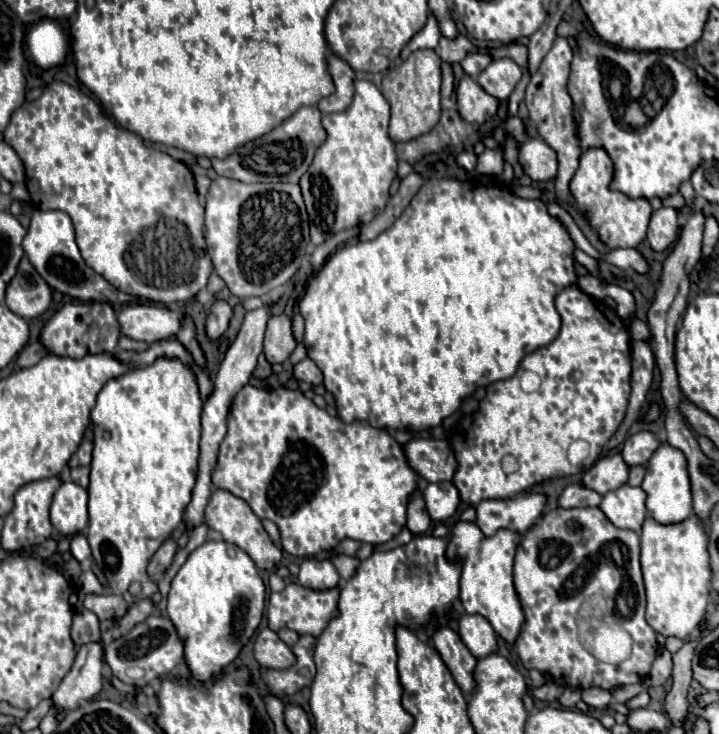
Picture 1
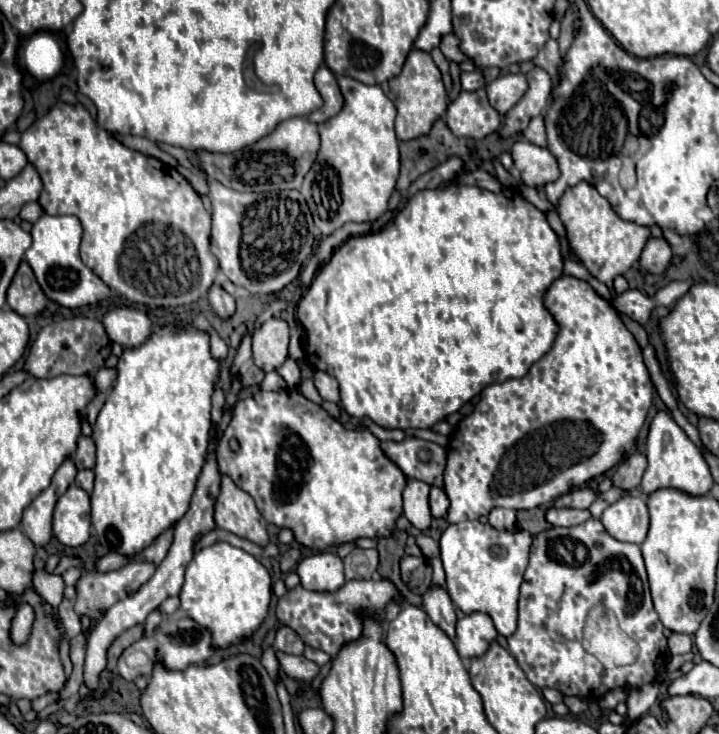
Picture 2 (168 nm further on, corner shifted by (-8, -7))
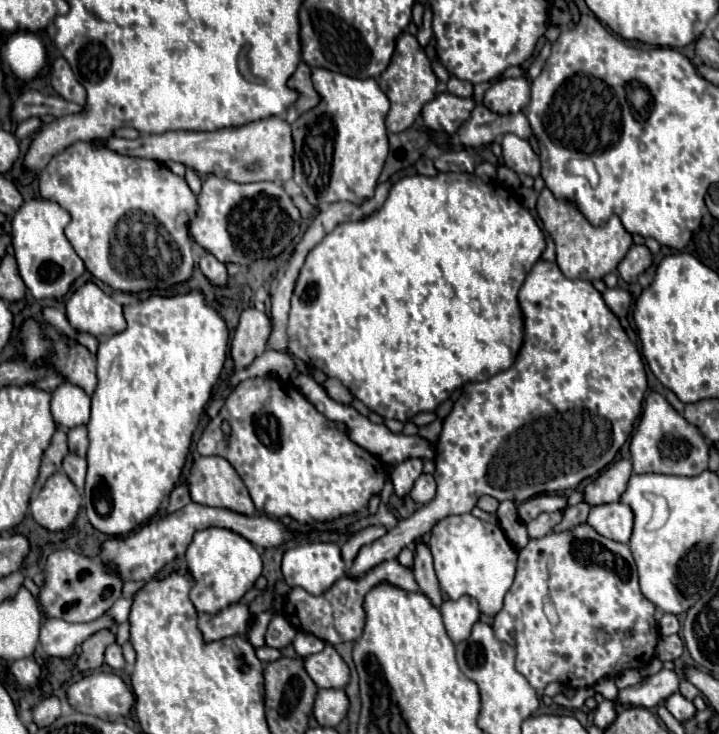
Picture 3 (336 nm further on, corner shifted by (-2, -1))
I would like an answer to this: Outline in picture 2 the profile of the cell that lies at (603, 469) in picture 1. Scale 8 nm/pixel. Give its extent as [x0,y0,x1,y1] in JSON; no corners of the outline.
[556,487,600,509]

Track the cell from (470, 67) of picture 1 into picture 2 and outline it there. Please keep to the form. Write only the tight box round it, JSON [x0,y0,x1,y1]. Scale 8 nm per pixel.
[462,71,484,91]

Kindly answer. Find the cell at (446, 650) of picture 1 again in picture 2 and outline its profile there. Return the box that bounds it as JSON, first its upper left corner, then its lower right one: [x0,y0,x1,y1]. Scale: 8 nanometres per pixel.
[424,589,456,639]

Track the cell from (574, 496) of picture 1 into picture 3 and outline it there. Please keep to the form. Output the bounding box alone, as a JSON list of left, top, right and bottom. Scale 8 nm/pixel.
[526,511,562,539]

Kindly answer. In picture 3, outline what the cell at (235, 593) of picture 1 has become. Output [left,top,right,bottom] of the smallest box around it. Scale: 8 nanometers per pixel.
[186,527,262,615]

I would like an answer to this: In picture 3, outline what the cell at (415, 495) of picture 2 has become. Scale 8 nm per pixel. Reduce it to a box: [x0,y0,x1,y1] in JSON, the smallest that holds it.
[392,459,422,497]

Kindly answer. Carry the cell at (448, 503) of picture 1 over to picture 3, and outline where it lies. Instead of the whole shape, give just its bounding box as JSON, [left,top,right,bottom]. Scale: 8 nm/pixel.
[410,473,436,503]

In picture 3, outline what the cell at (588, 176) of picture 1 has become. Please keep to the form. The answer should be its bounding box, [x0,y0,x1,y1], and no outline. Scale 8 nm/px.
[536,189,632,279]

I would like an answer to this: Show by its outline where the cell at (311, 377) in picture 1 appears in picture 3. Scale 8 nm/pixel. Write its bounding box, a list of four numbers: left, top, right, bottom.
[324,379,354,403]

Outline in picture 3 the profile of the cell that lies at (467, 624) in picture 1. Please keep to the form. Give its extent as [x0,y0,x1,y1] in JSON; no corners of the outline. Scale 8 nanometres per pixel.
[440,595,480,643]

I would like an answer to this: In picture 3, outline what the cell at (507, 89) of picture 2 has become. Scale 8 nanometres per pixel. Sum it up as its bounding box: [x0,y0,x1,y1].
[484,77,530,115]

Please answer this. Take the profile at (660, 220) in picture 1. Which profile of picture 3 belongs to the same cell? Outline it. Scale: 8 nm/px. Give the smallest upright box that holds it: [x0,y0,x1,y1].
[618,245,652,283]

